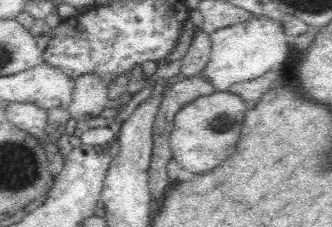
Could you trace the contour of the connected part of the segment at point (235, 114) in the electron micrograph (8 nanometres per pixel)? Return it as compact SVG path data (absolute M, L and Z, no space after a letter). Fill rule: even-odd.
M216 91L212 95L204 95L194 99L192 103L188 103L186 107L182 107L176 113L176 121L174 121L174 129L170 135L170 147L172 147L172 155L174 159L184 167L184 171L194 173L206 173L214 167L218 167L220 163L226 161L228 155L234 153L238 139L240 139L240 131L244 127L244 119L246 119L246 103L240 95L228 93L228 91ZM220 115L228 115L230 121L234 121L234 125L228 131L218 131L214 129L212 121Z

